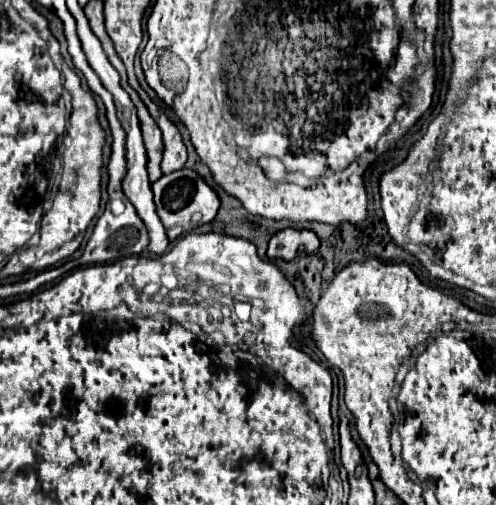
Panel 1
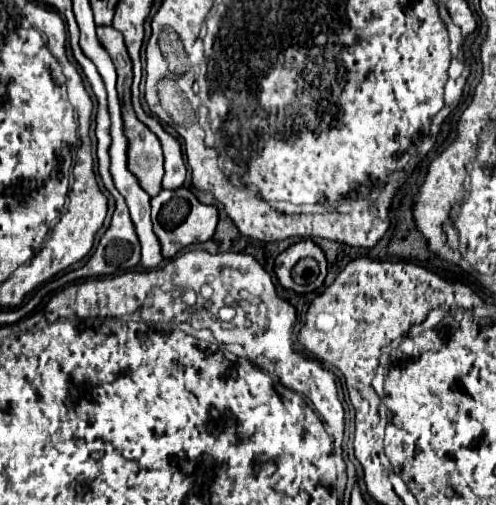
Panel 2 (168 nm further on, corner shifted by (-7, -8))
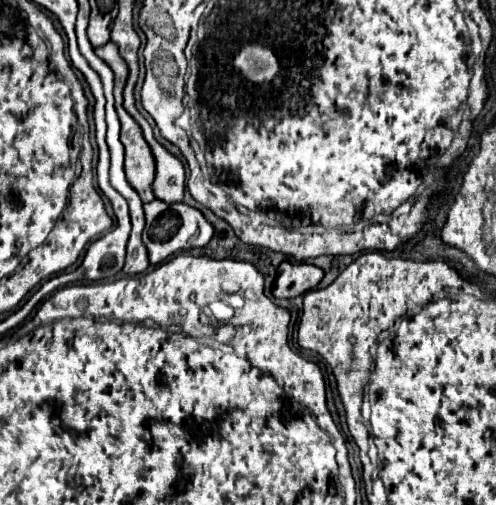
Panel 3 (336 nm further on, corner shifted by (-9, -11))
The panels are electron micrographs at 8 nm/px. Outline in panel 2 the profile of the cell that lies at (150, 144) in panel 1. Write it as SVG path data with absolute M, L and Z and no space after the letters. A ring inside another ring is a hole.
M122 93L122 121L128 139L128 169L138 177L142 189L154 197L162 189L162 147L160 141L132 111L130 93Z

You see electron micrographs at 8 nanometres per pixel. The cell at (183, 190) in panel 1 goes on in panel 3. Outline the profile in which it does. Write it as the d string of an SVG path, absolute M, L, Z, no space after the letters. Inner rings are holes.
M152 200L144 206L146 212L146 228L142 232L142 240L148 248L148 256L152 264L160 264L162 260L166 260L168 256L172 256L174 252L182 250L182 248L190 248L190 246L206 246L212 236L216 234L216 230L212 228L212 224L202 216L200 210L186 206L182 202L176 204L168 204L164 200Z

